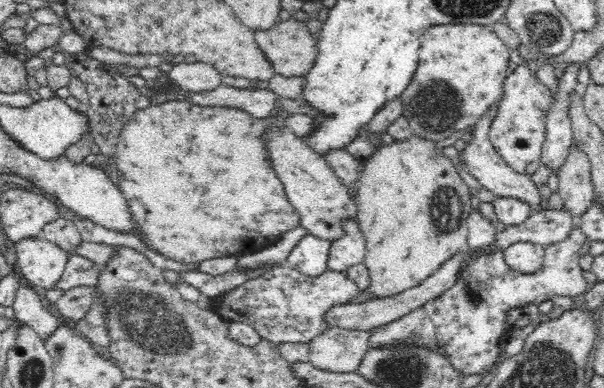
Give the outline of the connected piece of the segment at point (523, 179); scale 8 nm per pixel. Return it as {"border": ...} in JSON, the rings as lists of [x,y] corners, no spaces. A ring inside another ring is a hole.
{"border":[[[495,103],[477,120],[475,138],[467,143],[467,148],[462,151],[463,168],[475,179],[478,179],[482,187],[493,192],[495,196],[519,199],[527,203],[533,212],[539,213],[545,208],[542,207],[542,196],[539,187],[533,182],[532,176],[511,169],[490,141],[489,131],[491,131],[491,125],[493,125],[493,120],[497,114],[499,114],[499,103]]]}

